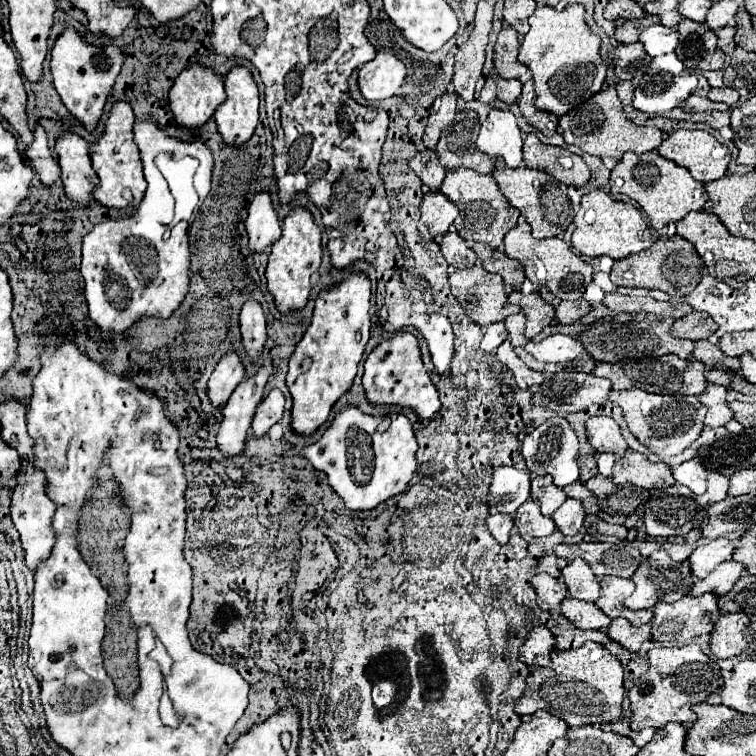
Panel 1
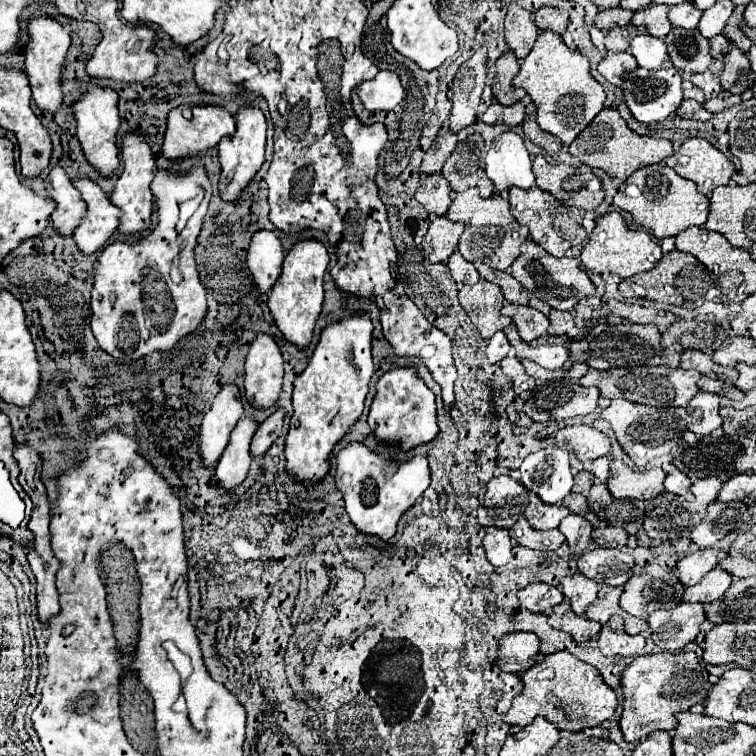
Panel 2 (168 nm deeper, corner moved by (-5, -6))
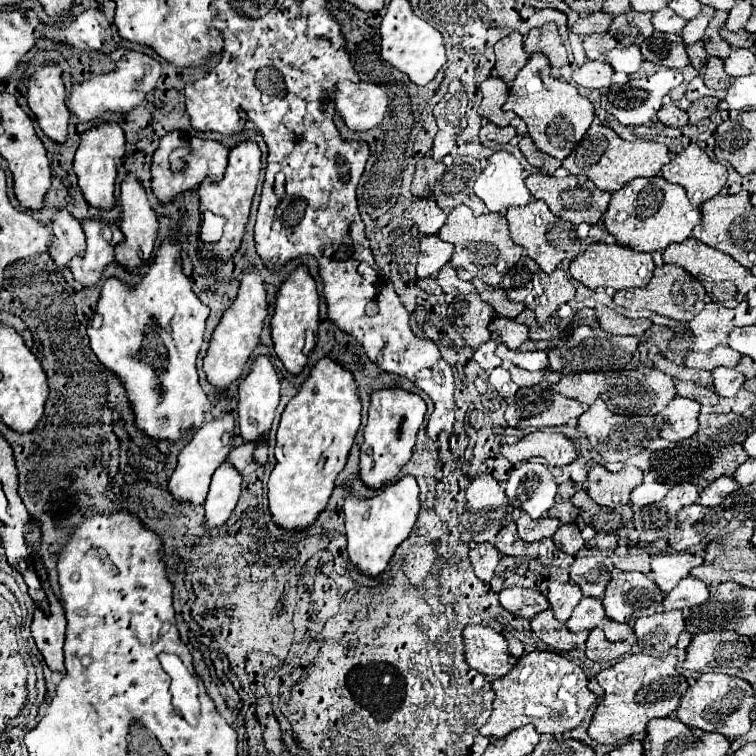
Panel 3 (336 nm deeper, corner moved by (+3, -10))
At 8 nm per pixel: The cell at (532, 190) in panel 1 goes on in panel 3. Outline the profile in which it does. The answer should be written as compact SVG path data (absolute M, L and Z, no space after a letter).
M534 199L528 203L528 207L510 207L506 213L508 225L510 225L510 237L514 243L522 245L526 249L526 255L534 259L542 271L550 273L554 271L564 259L574 259L580 251L580 239L576 233L576 227L560 217L556 217L542 201Z

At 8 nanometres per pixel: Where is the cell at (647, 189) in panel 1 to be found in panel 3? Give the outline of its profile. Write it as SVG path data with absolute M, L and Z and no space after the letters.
M662 175L636 177L628 181L622 189L612 193L610 205L604 213L604 225L620 245L648 253L666 249L668 243L680 243L688 239L698 221L700 209L688 201L686 191L680 185L672 185Z

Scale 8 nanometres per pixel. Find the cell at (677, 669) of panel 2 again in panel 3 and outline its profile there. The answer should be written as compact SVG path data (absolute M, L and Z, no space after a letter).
M630 655L616 665L600 671L596 681L604 687L604 699L598 703L588 735L598 743L610 743L620 747L630 741L636 733L646 733L646 727L656 717L668 717L680 705L688 681L676 671L676 655L652 657L652 655Z

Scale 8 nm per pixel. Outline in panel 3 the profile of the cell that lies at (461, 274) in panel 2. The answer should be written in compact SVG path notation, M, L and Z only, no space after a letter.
M446 263L446 265L440 269L436 281L438 281L438 285L442 287L442 291L444 291L444 293L450 293L450 295L470 293L470 291L472 291L472 283L458 279L458 275L456 275L456 271L454 271L454 267L452 267L450 263Z

